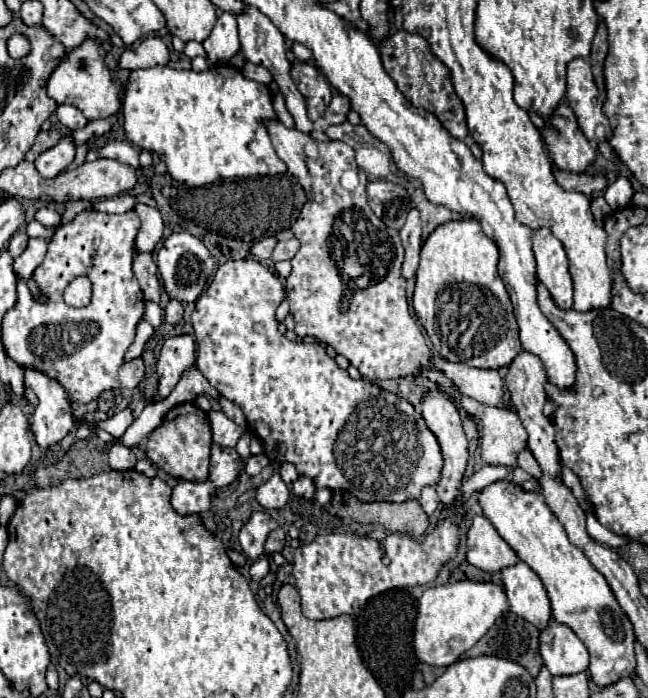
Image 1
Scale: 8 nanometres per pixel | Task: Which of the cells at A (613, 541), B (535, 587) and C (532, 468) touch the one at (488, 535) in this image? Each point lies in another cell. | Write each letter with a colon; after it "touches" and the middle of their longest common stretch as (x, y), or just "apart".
A: apart
B: touches (510, 565)
C: apart

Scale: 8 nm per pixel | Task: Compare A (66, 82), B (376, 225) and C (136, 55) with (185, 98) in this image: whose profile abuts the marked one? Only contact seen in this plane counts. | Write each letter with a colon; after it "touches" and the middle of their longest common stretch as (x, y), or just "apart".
A: touches (125, 90)
B: touches (272, 143)
C: touches (149, 67)

